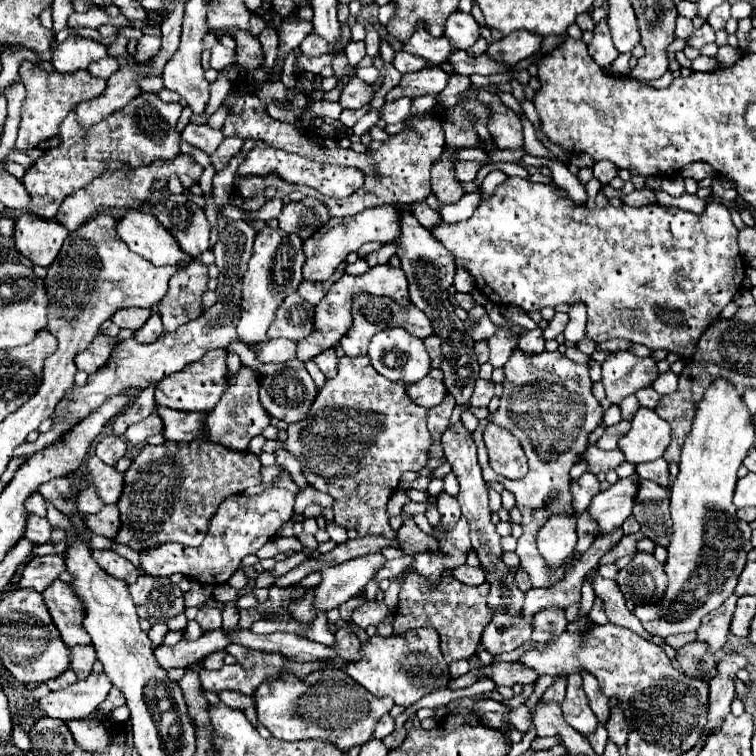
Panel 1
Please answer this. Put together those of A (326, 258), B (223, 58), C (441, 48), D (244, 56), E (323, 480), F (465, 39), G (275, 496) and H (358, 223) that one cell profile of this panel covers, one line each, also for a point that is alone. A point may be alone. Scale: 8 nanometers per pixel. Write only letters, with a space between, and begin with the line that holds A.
A H
B
C
D
E
F
G

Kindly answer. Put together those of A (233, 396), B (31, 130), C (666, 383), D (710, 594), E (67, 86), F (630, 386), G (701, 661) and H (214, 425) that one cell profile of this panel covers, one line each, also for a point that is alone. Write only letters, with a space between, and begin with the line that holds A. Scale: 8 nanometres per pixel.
A H
B E
C
D
F
G

